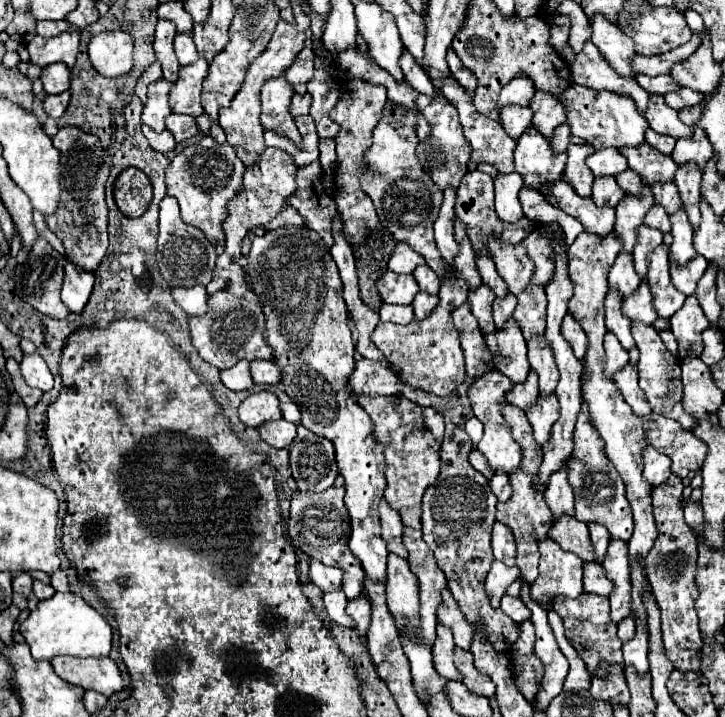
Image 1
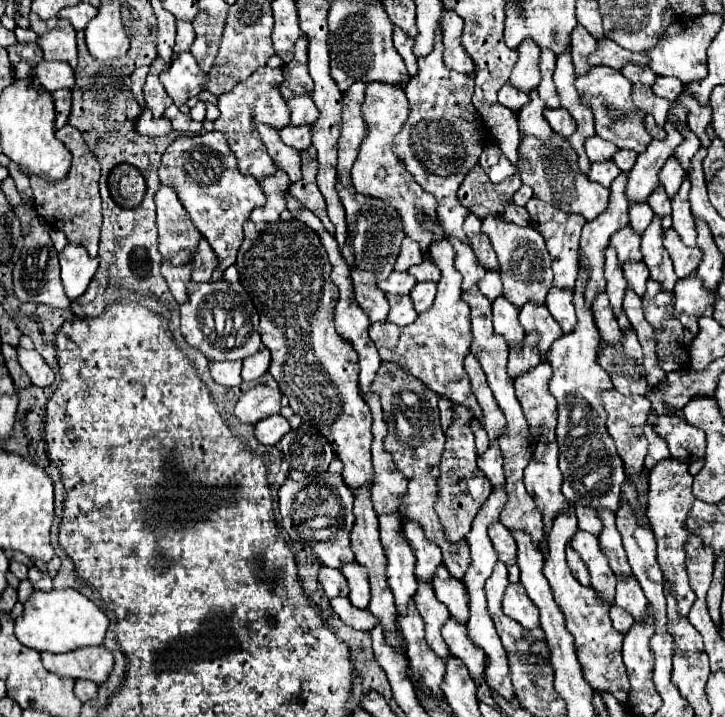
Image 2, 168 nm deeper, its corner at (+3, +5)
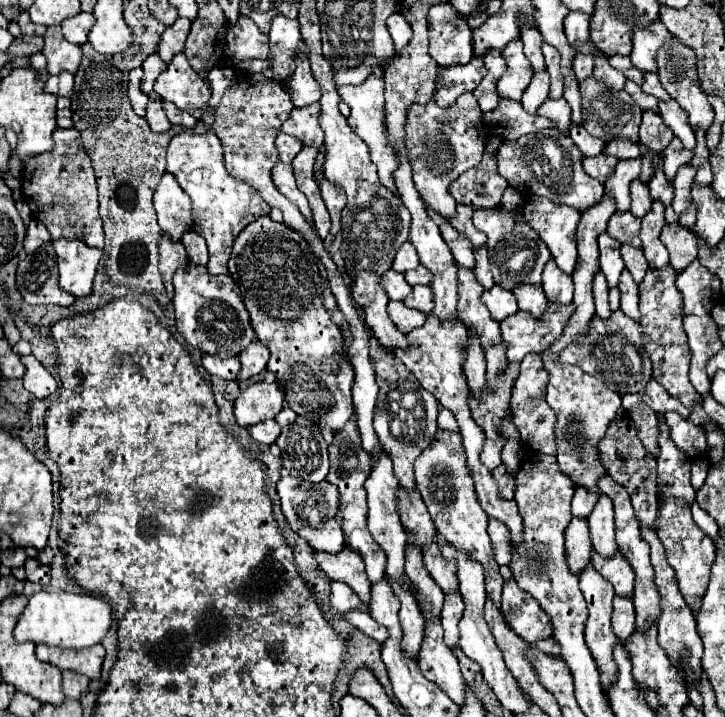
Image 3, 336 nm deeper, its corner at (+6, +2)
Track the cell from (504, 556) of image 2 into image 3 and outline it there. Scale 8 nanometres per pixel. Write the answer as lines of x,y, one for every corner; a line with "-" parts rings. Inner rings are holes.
489,519
489,525
487,525
487,533
491,537
491,545
493,545
493,553
495,553
495,561
499,565
509,565
511,563
511,535
507,531
507,527
503,523
499,523
497,519

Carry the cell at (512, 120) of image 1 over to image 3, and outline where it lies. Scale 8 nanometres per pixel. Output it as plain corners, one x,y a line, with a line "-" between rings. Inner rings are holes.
511,41
501,53
507,61
507,71
497,81
497,93
503,99
521,101
521,95
523,95
525,87
529,85
531,77
533,77
529,61
523,55
523,43
521,41

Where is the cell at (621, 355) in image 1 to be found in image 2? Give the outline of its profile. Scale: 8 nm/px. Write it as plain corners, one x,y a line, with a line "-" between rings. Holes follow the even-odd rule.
600,292
596,296
596,300
592,302
592,312
594,312
594,320
596,320
596,326
600,330
600,336
602,340
606,342
618,342
620,336
622,336
622,330
616,322
616,316
612,312
612,306
610,306
610,300
606,296
606,292

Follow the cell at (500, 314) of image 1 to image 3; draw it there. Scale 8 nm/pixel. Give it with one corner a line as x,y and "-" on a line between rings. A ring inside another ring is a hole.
481,247
481,249
475,253
475,261
477,261
477,265
475,265
475,271
473,271
473,273
477,275
477,281
481,281
483,289
485,289
485,291
489,291
489,287
493,287
493,285
495,285
495,281
493,281
491,271
489,271
487,247

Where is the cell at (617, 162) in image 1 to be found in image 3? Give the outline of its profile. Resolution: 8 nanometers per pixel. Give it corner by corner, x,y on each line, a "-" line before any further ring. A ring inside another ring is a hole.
571,125
569,137
573,139
573,143
579,147
579,151
581,151
585,157
601,155
603,149
605,149
605,141
595,139
595,137
589,137
587,131
585,131
585,127
581,127
581,125

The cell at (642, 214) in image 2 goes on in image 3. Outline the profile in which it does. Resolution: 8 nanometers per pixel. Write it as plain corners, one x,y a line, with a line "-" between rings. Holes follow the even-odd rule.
633,181
631,183
631,213
637,219
643,219
649,213
651,207
651,197
649,197
649,189
641,183
641,181

